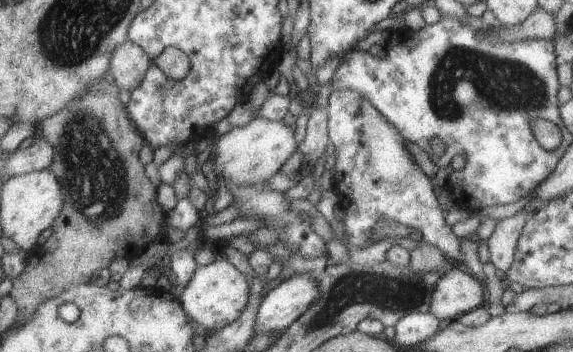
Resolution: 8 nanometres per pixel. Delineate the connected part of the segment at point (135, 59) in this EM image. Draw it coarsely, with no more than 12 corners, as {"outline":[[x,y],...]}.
{"outline":[[128,39],[115,48],[110,66],[118,87],[132,92],[151,64]]}

